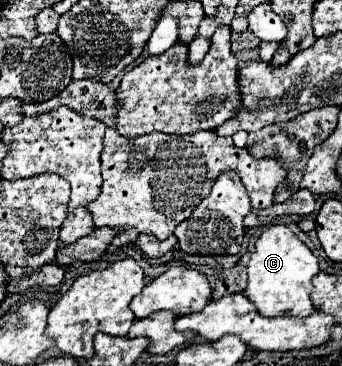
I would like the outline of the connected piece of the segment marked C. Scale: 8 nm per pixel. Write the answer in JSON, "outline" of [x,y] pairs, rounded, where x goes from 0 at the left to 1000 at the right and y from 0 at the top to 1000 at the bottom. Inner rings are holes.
{"outline":[[[804,615],[763,637],[746,664],[722,730],[722,784],[711,806],[740,822],[746,844],[769,866],[904,866],[915,855],[909,762],[933,746],[927,702],[904,675],[851,637],[839,615]]]}

